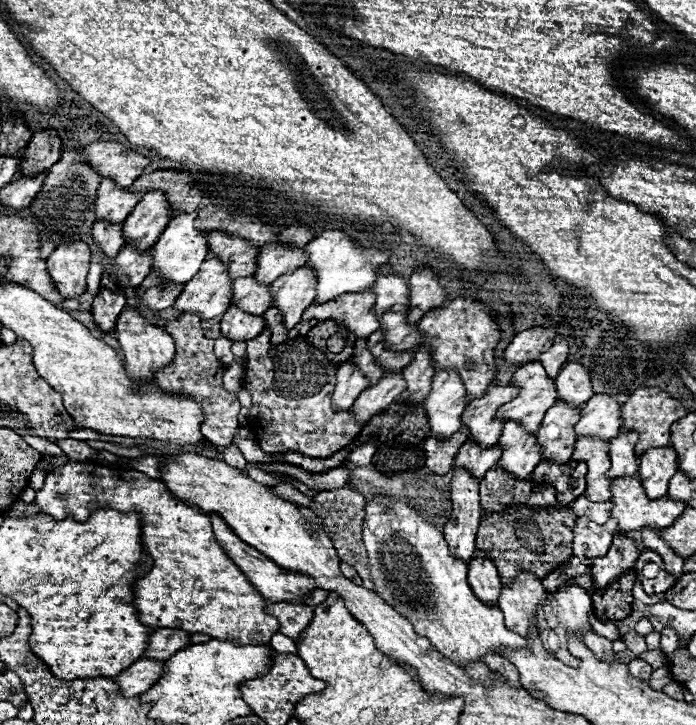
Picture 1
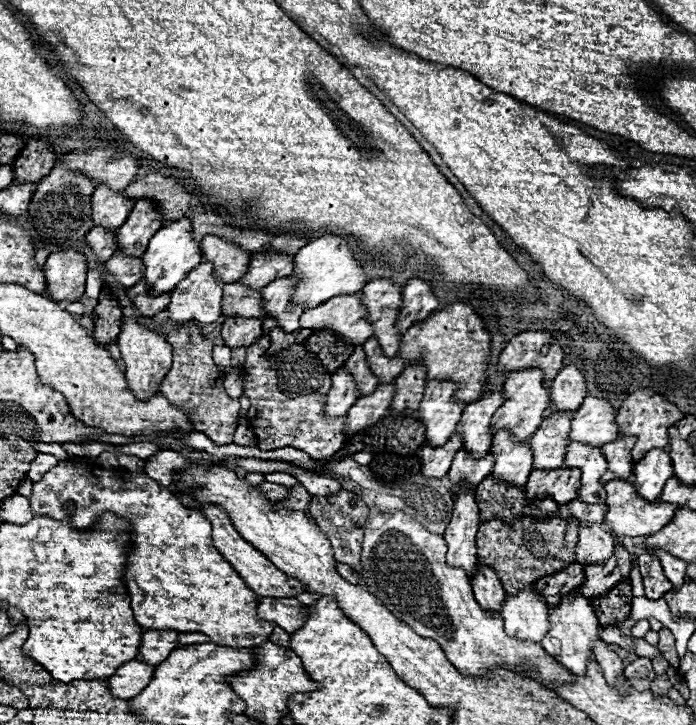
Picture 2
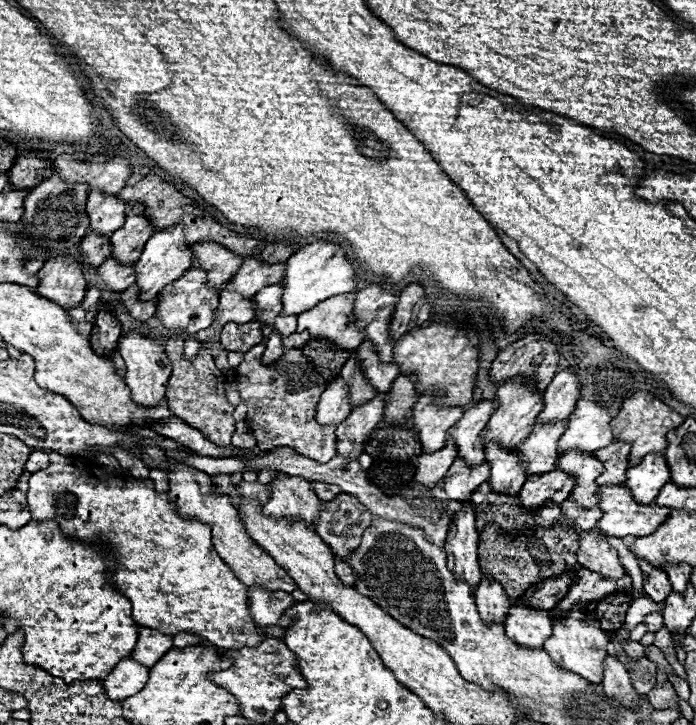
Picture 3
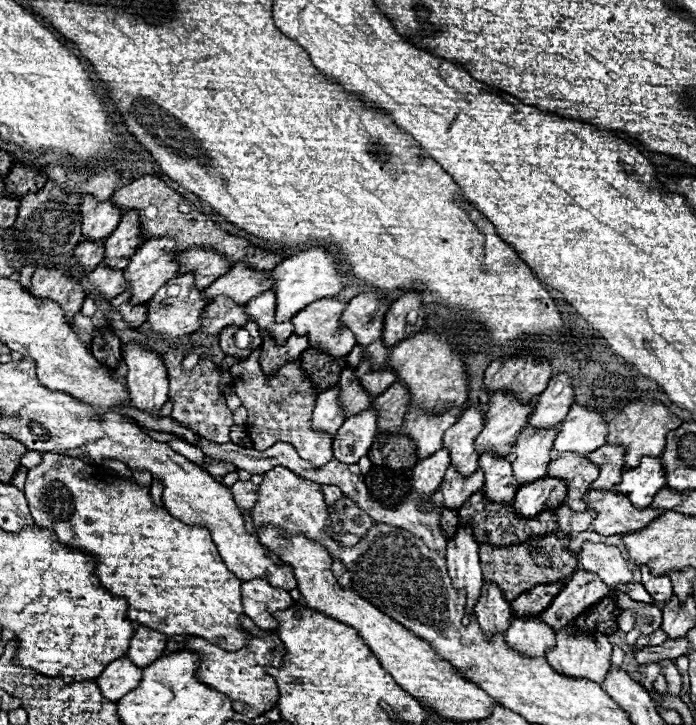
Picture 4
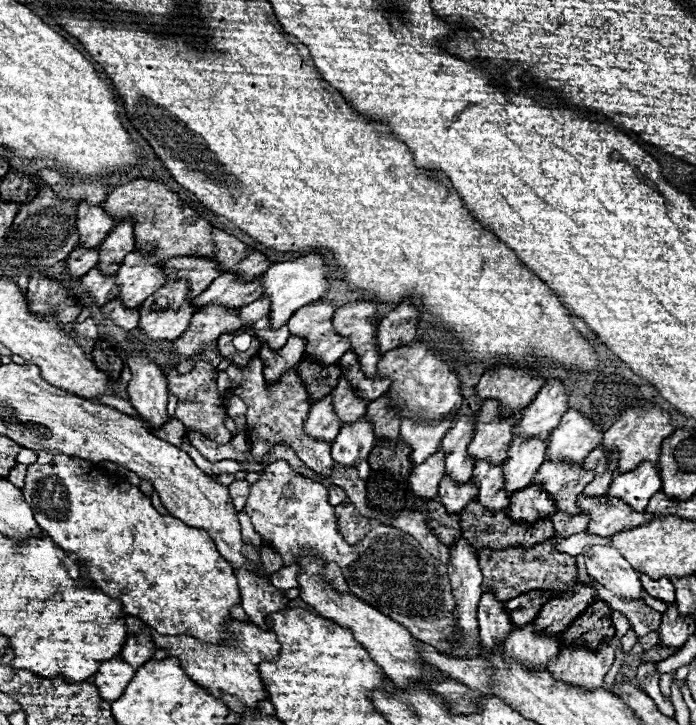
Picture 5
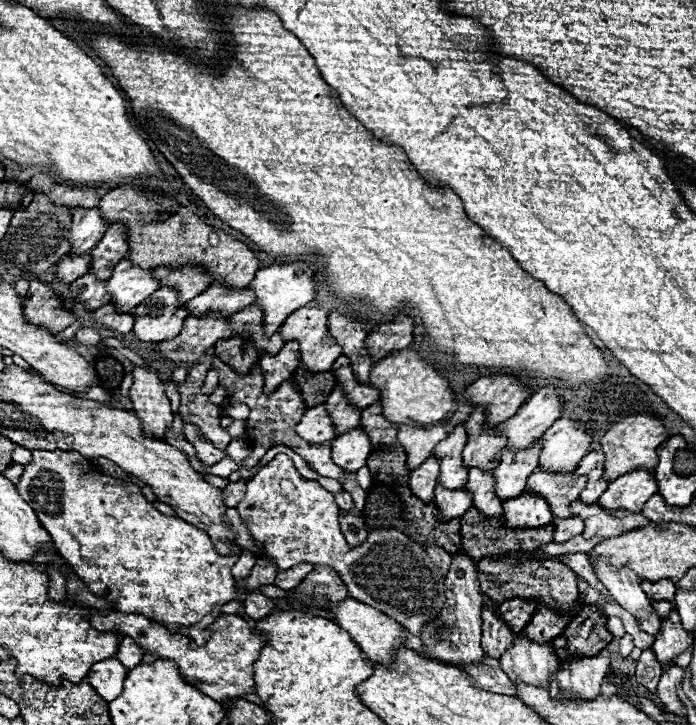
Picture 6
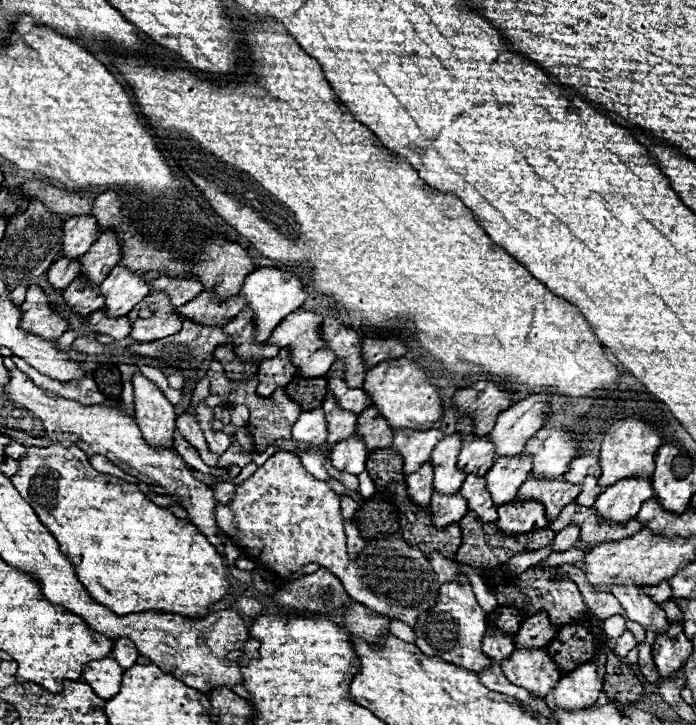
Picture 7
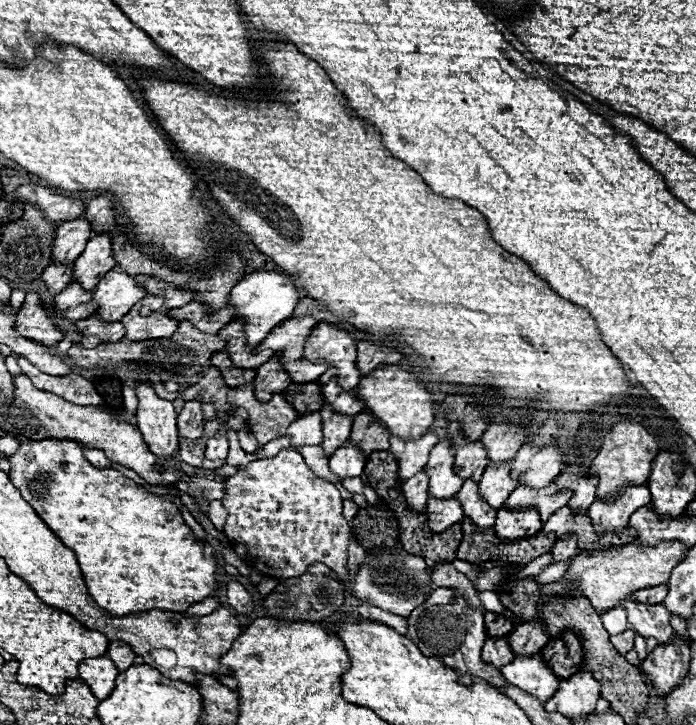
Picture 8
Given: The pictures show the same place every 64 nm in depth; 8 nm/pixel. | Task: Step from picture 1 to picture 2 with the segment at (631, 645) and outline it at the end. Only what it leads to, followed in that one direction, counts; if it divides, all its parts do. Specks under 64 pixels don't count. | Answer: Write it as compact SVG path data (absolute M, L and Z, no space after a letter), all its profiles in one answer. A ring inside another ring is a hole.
M632 638L632 640L634 640L634 652L638 656L650 656L650 658L654 658L658 654L658 648L650 646L644 638Z

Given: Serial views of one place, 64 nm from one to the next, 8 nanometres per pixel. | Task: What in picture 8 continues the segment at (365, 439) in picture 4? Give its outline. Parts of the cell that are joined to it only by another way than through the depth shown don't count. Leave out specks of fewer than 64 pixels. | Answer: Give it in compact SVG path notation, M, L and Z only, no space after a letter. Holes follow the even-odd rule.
M348 442L340 450L336 450L330 458L330 470L338 478L360 476L364 472L364 464L366 464L366 456L360 456L360 448Z

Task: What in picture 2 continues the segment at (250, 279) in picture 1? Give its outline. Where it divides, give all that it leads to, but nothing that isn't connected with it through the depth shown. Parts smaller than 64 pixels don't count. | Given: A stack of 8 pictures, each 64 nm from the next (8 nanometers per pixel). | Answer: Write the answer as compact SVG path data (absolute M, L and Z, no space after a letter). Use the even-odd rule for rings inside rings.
M240 282L224 286L224 316L242 316L242 318L262 318L264 304L258 288L244 288Z

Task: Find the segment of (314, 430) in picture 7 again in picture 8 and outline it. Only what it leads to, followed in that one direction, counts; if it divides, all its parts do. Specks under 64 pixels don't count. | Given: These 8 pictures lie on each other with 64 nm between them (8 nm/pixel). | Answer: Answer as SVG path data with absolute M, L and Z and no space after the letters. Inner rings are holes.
M318 412L296 418L290 424L288 432L286 432L286 438L294 446L314 446L314 444L320 444L322 436L324 436L322 434L322 420L320 420Z

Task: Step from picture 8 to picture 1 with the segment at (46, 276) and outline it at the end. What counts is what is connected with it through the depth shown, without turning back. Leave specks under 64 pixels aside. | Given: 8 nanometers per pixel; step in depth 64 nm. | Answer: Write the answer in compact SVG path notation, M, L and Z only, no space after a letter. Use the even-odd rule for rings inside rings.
M96 220L92 226L92 236L108 258L116 258L126 244L122 236L122 224L108 224L108 220Z

